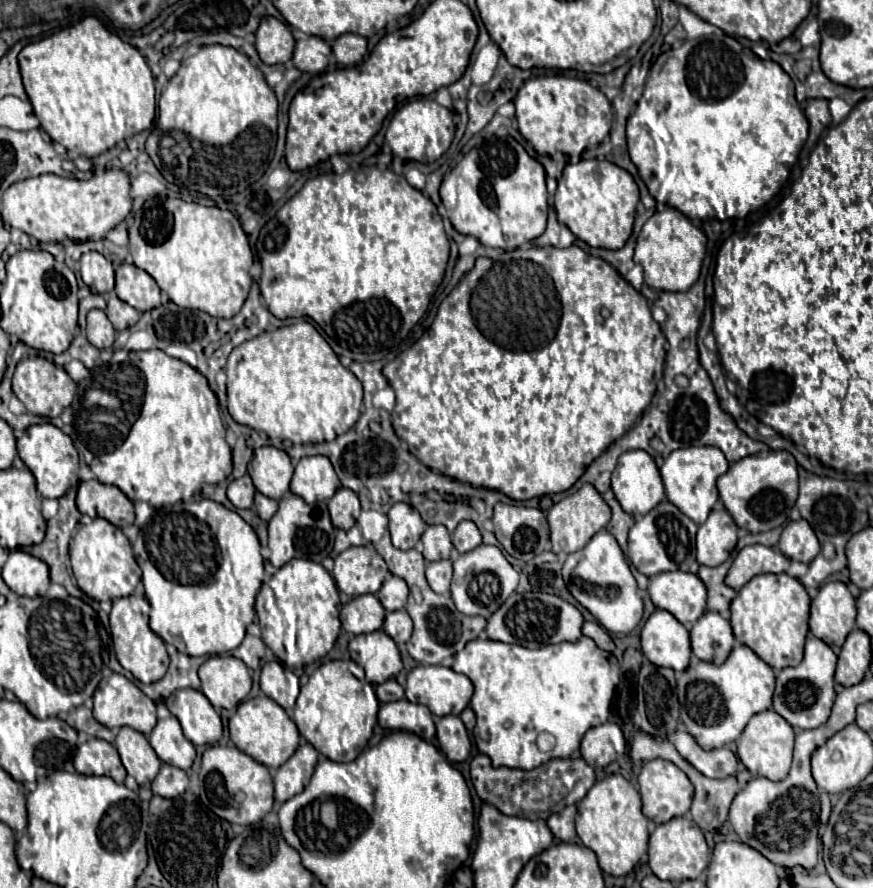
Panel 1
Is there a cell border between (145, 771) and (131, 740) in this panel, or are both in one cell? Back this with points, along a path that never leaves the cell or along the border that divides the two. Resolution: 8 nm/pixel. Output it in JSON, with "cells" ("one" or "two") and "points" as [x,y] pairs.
{"cells":"one","points":[[135,758]]}

